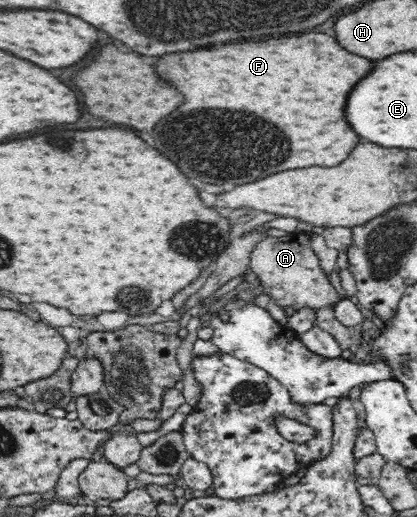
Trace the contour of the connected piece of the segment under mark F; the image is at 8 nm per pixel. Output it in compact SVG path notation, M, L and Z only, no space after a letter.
M322 34L166 54L154 64L156 74L184 94L184 104L180 104L176 112L170 112L168 118L160 120L154 132L140 130L138 136L148 146L168 156L188 178L198 178L206 184L230 184L232 188L282 170L336 166L346 160L354 144L360 142L356 132L346 124L344 110L340 108L352 86L370 72L372 64L372 60L340 48L336 38Z

